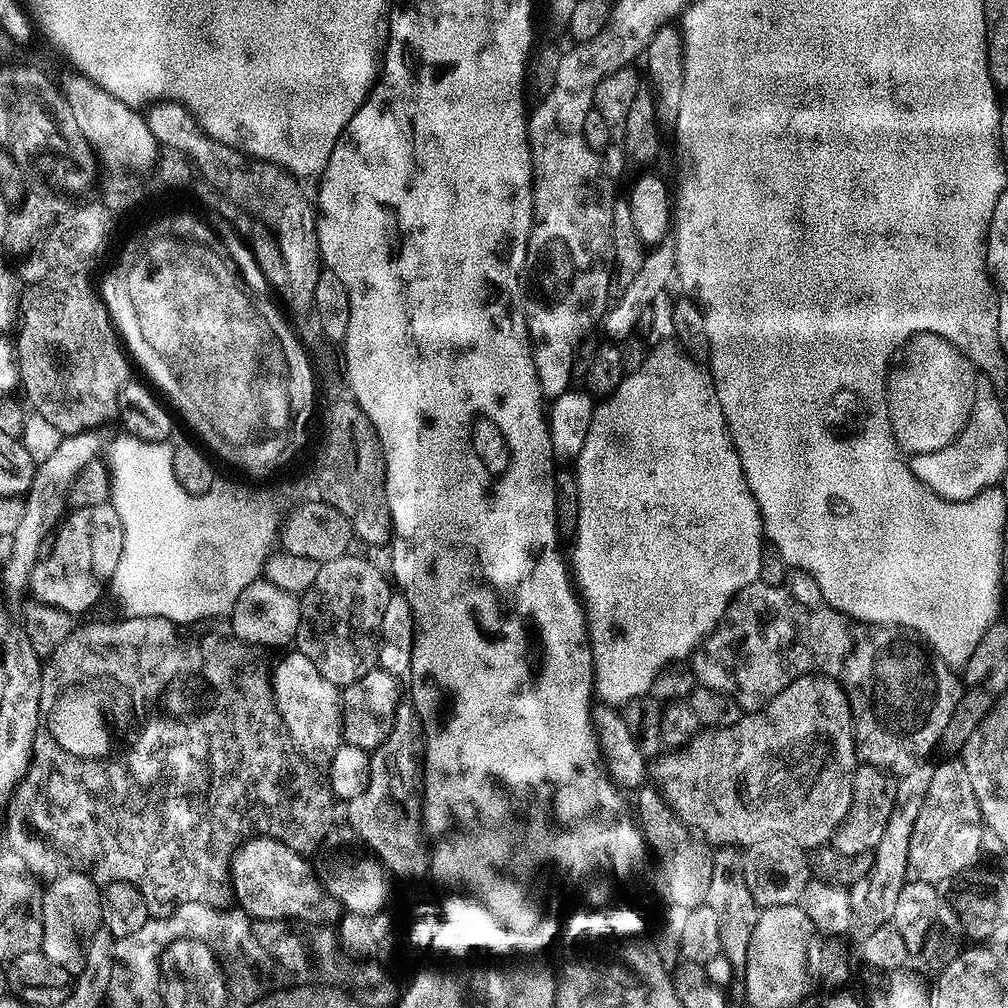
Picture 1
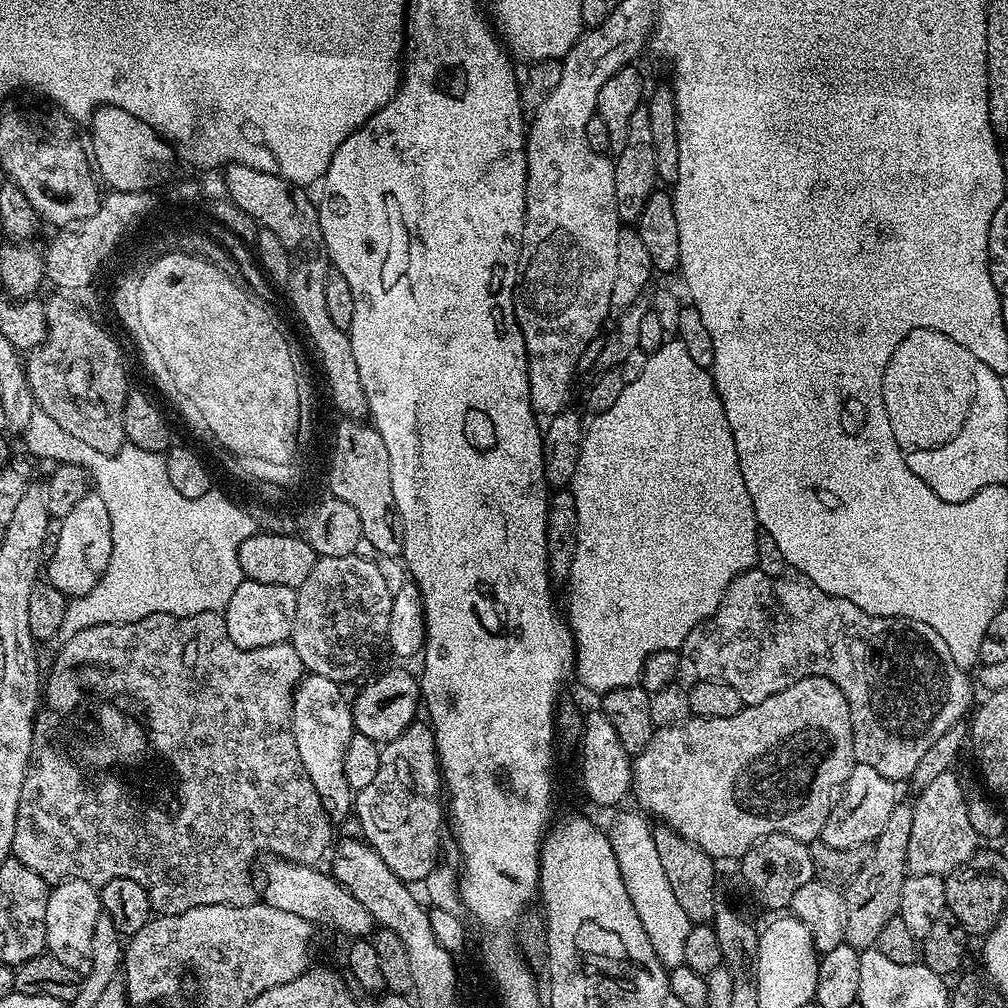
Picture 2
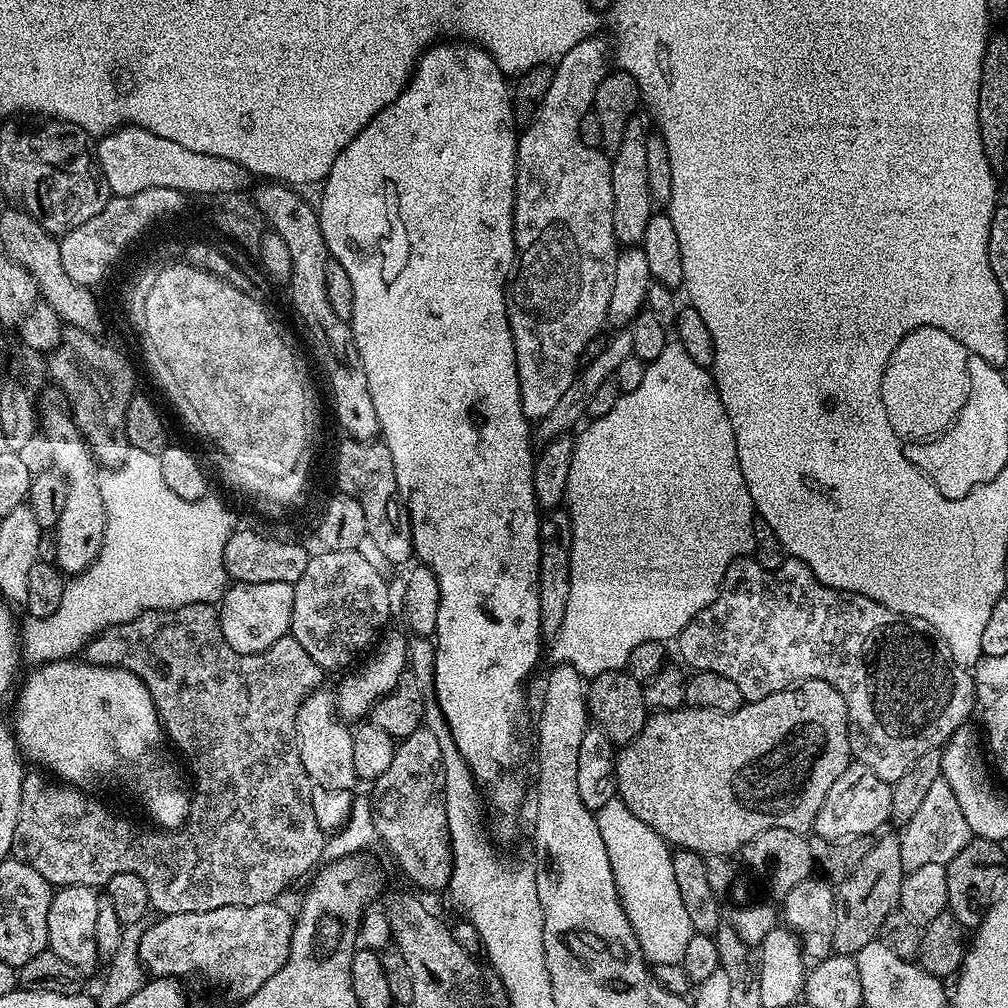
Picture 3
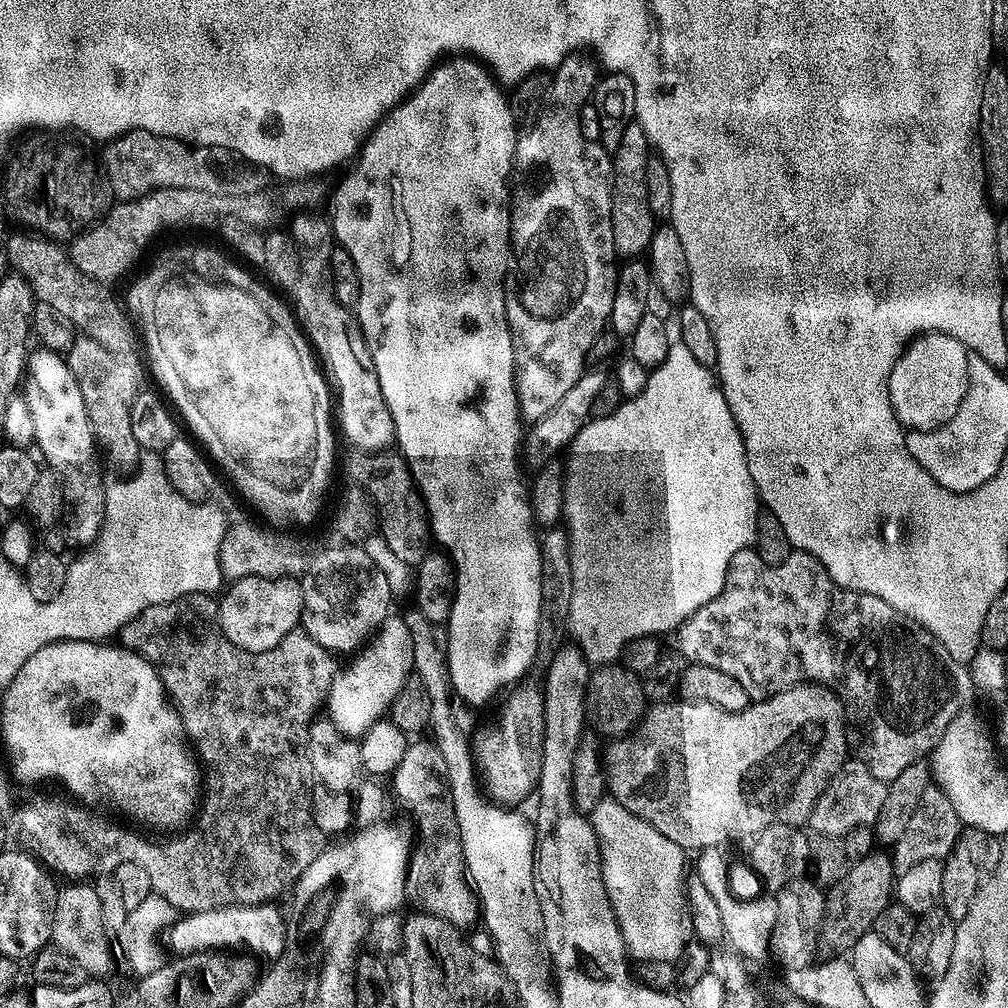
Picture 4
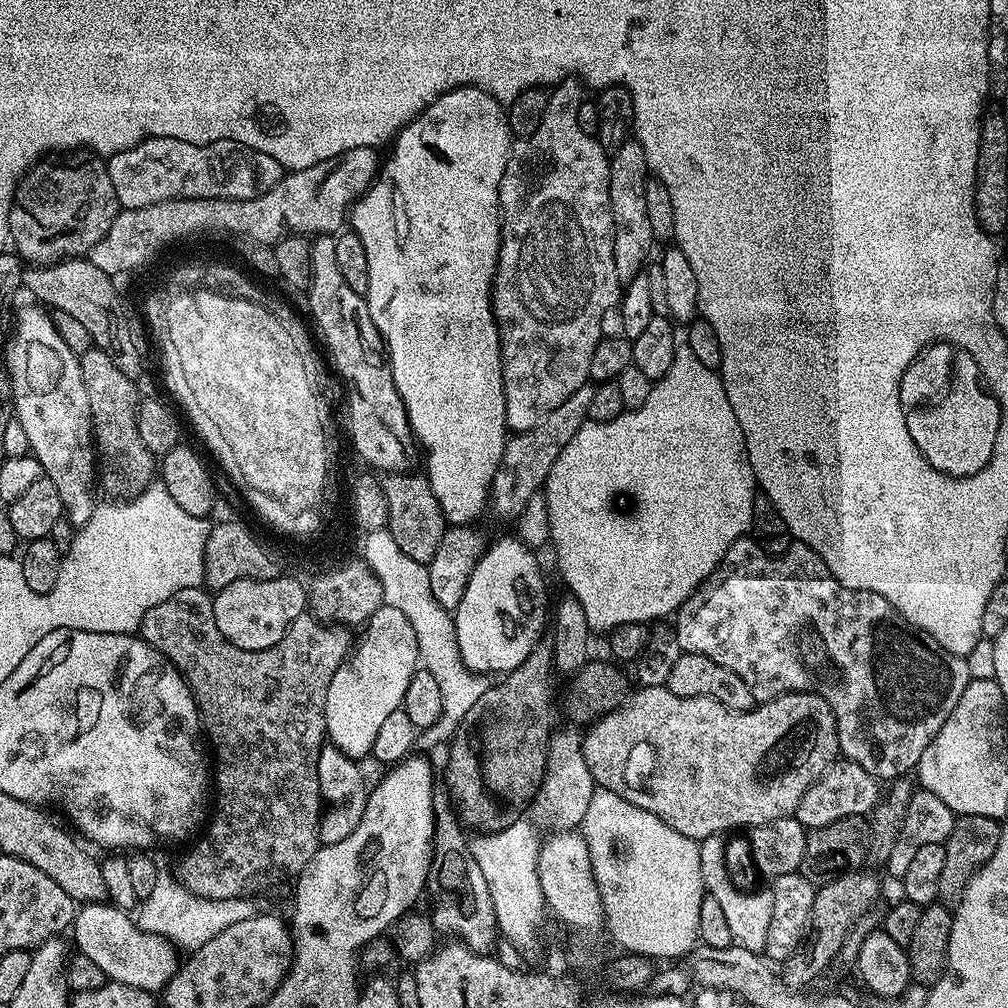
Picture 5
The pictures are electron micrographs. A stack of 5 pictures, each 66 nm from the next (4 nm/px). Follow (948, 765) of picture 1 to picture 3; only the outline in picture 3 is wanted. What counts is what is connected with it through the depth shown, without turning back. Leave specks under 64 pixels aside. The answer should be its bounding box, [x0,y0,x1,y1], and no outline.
[899,778,973,873]

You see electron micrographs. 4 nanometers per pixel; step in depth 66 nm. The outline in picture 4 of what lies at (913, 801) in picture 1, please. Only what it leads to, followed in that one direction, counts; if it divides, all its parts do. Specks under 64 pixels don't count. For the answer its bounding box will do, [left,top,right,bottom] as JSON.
[819,850,894,954]

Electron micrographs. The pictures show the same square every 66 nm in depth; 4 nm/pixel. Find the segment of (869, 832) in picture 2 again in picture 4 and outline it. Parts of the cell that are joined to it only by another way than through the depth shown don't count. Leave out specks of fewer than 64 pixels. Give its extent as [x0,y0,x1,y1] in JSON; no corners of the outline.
[807,758,887,836]

